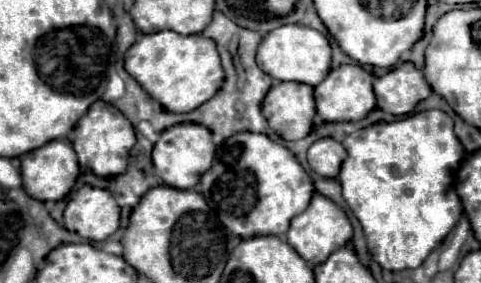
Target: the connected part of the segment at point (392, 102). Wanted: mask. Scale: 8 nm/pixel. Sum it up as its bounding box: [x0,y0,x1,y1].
[373,62,433,116]

